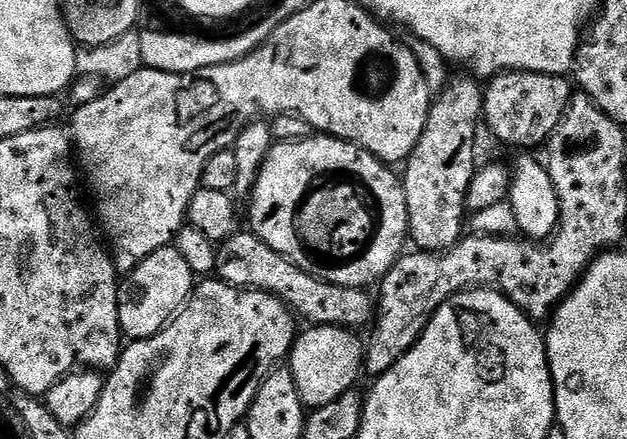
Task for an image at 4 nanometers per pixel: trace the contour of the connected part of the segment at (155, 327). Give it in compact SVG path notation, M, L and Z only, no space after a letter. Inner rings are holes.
M176 246L155 250L155 254L140 260L135 270L120 281L117 301L122 333L134 341L145 340L163 331L166 324L184 308L186 300L193 295L194 287L195 277L191 266L187 266Z

